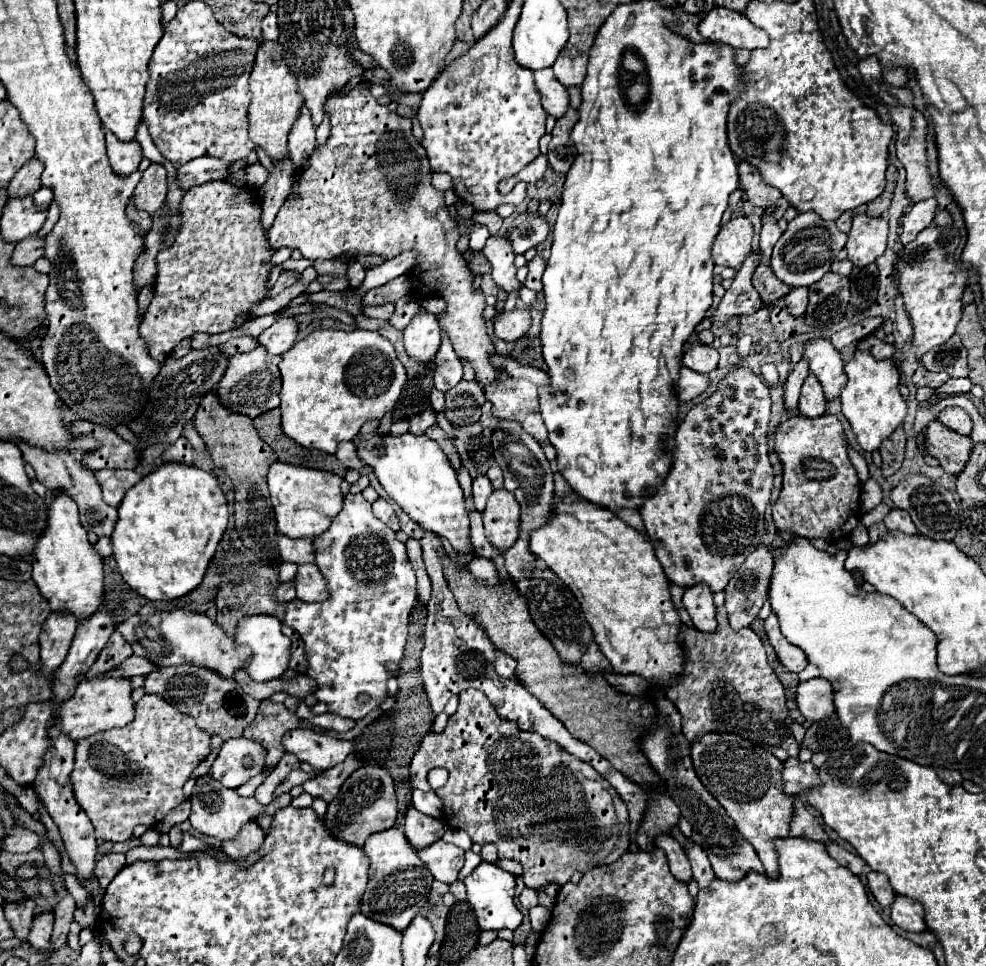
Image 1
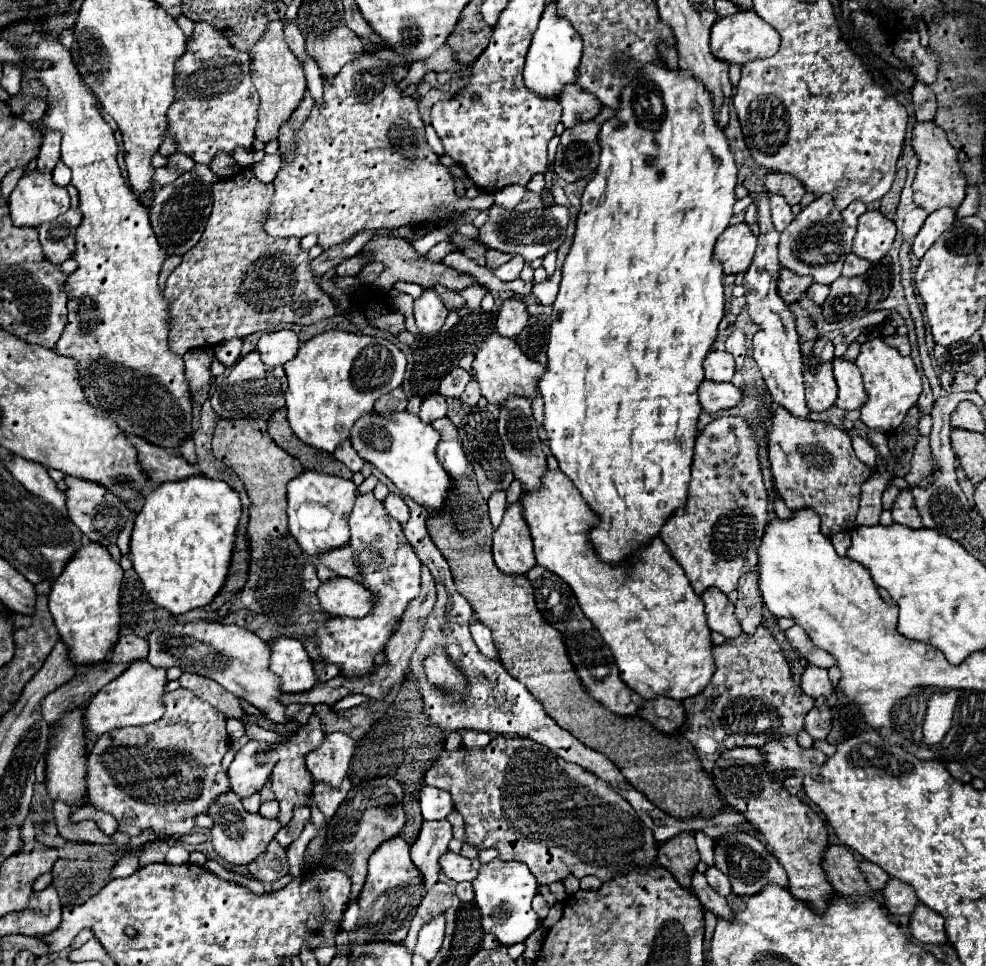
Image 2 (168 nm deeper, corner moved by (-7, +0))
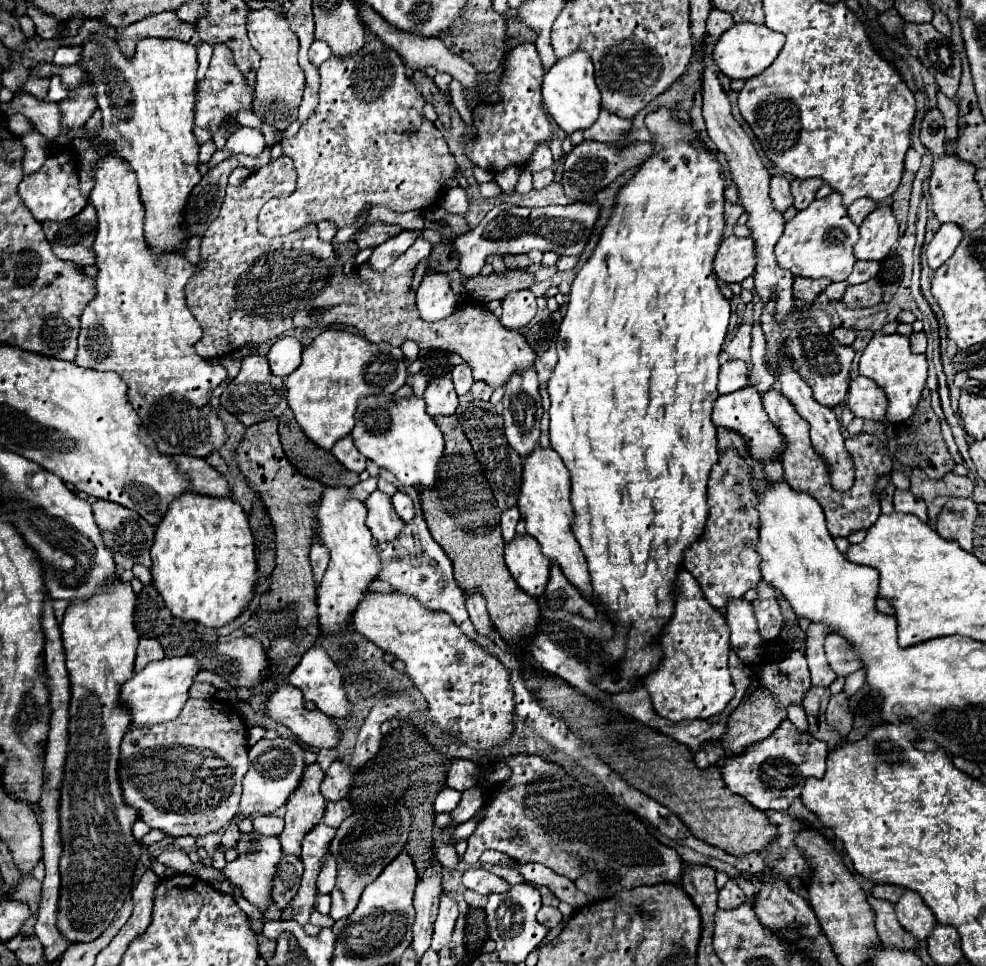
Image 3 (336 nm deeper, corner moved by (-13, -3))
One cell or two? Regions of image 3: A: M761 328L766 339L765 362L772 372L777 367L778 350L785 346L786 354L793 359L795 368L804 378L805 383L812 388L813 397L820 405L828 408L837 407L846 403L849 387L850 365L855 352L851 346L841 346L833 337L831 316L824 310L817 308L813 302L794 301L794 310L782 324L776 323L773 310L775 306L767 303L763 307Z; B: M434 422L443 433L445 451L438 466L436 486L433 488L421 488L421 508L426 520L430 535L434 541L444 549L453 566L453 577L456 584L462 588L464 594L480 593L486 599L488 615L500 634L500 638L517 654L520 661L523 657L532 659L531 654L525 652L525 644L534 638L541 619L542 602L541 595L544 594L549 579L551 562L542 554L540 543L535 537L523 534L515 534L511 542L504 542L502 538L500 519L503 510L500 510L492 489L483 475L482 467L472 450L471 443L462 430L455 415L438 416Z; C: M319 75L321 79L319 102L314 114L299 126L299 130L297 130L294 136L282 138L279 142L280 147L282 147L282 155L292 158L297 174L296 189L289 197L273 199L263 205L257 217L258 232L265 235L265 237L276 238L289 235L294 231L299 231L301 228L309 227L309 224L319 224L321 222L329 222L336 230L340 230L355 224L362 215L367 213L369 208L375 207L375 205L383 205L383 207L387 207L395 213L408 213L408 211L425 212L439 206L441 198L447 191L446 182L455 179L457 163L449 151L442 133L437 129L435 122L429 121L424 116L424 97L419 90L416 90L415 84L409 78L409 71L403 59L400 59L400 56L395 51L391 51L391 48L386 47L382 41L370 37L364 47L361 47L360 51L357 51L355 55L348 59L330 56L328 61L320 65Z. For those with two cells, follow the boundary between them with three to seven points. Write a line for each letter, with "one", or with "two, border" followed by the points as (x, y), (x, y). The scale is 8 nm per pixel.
A: one
B: two, border (505, 542), (504, 561), (507, 570), (520, 587), (539, 599)
C: one

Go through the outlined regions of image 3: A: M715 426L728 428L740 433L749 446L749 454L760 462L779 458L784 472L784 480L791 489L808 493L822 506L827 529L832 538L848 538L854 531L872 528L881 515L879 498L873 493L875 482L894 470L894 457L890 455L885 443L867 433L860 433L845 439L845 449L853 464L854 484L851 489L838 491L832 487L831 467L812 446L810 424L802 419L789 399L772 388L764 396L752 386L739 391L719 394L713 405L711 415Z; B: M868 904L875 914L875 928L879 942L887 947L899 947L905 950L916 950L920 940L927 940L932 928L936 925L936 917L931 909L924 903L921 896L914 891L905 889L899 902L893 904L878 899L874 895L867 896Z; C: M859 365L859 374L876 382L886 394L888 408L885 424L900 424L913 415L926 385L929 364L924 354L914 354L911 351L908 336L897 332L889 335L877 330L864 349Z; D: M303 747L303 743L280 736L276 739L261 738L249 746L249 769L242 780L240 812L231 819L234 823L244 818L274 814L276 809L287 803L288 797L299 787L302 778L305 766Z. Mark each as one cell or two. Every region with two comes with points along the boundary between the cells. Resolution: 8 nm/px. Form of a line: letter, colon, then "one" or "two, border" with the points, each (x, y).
A: two, border (761, 396), (763, 410), (784, 442), (784, 449), (779, 457)
B: two, border (894, 904), (893, 909), (899, 924), (919, 940)
C: one
D: one

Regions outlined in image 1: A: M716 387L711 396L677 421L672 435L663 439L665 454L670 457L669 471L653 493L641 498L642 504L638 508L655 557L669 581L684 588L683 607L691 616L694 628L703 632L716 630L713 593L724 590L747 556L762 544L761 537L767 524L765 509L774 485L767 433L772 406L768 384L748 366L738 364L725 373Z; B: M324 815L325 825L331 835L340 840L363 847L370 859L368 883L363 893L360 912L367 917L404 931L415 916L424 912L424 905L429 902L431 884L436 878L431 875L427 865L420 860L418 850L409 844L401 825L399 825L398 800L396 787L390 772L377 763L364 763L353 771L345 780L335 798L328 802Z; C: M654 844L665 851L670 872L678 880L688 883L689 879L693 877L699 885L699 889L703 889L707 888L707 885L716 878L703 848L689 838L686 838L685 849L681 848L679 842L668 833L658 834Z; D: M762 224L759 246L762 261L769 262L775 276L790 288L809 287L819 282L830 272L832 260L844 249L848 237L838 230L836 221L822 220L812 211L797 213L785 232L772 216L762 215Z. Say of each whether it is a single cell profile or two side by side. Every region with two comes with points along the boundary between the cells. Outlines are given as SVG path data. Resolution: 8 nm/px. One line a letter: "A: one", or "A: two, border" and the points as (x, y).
A: two, border (684, 588), (694, 583), (703, 582), (712, 593)
B: two, border (398, 823), (371, 833), (364, 840), (362, 846)
C: two, border (684, 849), (689, 863), (692, 876)
D: two, border (782, 232), (774, 243), (769, 261)

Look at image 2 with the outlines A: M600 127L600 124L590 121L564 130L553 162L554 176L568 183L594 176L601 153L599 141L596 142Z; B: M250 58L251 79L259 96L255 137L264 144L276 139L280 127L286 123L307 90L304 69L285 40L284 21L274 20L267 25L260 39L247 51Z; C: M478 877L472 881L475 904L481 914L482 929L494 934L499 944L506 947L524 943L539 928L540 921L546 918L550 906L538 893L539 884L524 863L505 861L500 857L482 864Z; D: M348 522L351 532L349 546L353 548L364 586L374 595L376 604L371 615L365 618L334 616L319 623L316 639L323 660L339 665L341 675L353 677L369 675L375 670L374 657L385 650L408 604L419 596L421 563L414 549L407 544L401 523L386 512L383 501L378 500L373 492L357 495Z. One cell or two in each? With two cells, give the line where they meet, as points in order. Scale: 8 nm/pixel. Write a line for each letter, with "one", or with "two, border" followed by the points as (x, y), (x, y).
A: one
B: one
C: two, border (537, 892), (531, 901), (531, 905), (540, 920)
D: one

